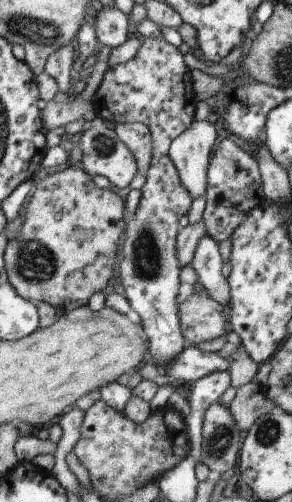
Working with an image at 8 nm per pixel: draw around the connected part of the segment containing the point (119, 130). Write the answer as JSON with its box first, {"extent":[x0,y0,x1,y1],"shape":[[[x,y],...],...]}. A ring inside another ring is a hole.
{"extent":[114,123,151,190],"shape":[[[117,123],[114,125],[114,133],[130,149],[130,153],[134,155],[136,165],[138,165],[138,171],[136,171],[134,179],[128,183],[127,189],[140,190],[146,180],[146,172],[150,165],[151,137],[149,129],[142,123]]]}

